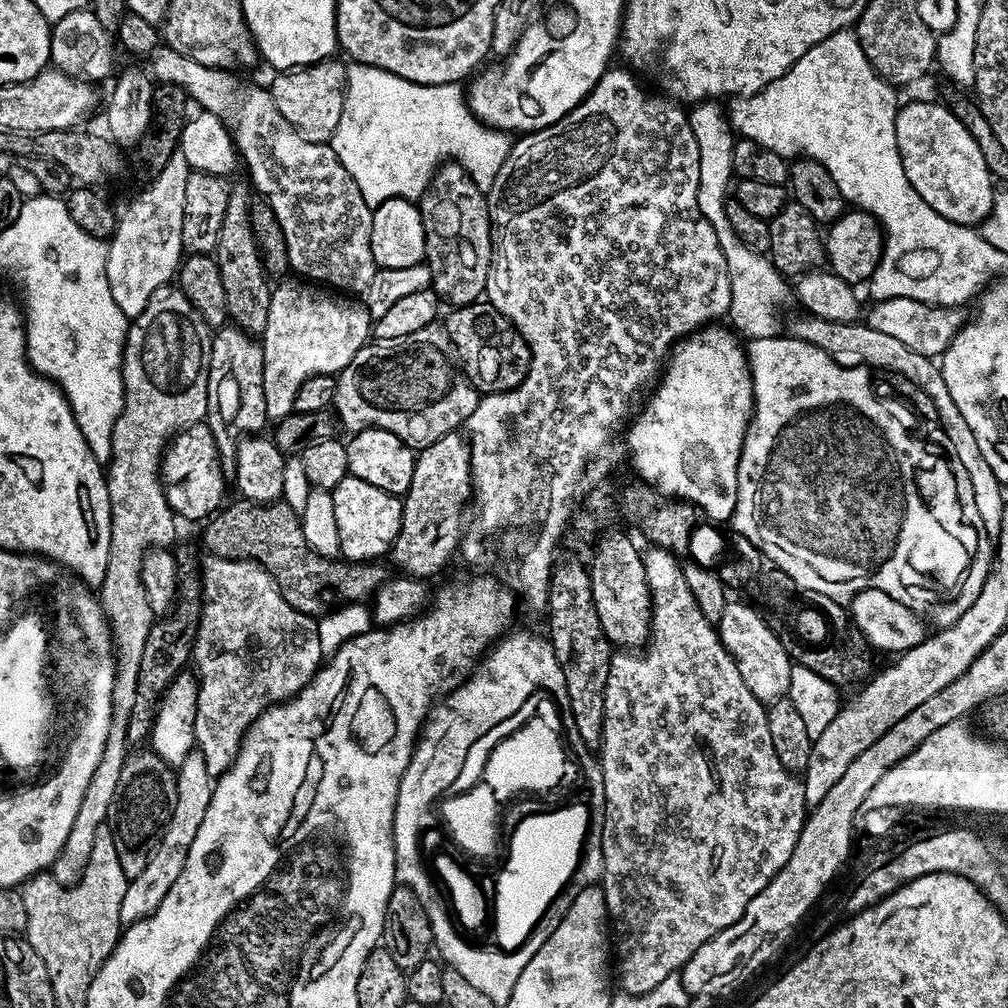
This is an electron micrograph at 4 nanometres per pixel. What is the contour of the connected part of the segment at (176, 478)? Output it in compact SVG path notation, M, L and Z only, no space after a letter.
M207 423L195 424L172 437L162 460L162 483L168 507L177 517L200 521L211 517L225 503L224 479L226 473L220 465L218 446Z

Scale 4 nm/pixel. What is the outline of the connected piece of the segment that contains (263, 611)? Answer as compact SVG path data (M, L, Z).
M205 555L200 565L200 581L204 587L204 601L191 658L198 677L198 706L194 714L195 751L206 758L206 770L214 778L219 778L236 760L240 744L252 723L267 708L279 706L297 696L321 668L326 654L318 638L317 621L305 612L294 610L294 606L282 598L271 574L260 564L252 560Z

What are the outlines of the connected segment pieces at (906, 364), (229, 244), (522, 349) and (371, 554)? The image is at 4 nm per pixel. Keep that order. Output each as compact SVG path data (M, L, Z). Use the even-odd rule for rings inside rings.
M809 314L796 316L792 321L787 321L787 335L795 340L806 342L810 346L818 346L826 355L832 357L837 362L853 366L865 364L875 369L877 373L902 374L918 386L934 402L934 410L938 410L938 423L954 446L955 453L958 454L958 462L962 462L962 467L966 469L966 474L970 478L970 487L974 489L974 506L978 506L978 514L982 518L982 526L986 530L989 538L999 537L1002 526L1002 514L1006 510L1004 504L1004 492L1000 480L990 470L990 462L982 458L982 450L978 450L978 442L974 439L974 434L970 431L970 426L966 423L966 418L962 418L962 410L958 410L954 397L950 395L950 390L946 386L946 378L940 372L939 363L930 357L923 357L917 351L910 350L905 343L898 342L891 335L882 334L879 330L874 330L865 322L830 322L826 318L818 318Z
M247 183L232 184L230 202L226 202L226 215L222 218L222 230L218 230L214 255L222 274L222 287L226 290L229 321L248 335L260 338L266 330L266 318L270 314L273 285L268 273L264 271L264 259L260 256L260 247L250 226L248 210L254 200L248 197L248 192L250 188Z
M487 302L461 304L453 307L446 319L446 331L455 359L468 380L481 394L489 392L508 392L517 388L526 378L530 366L530 350L511 321Z
M351 474L344 476L342 482L338 482L338 486L330 491L338 522L340 556L348 562L376 562L387 557L402 526L401 497L392 496L386 490L378 490L378 486L370 486L370 482L362 482L362 478Z

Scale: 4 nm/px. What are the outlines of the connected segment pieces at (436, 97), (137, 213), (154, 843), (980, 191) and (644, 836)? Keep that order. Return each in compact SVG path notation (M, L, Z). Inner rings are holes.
M353 63L348 68L348 81L344 95L342 118L338 130L334 130L330 145L343 166L358 184L370 208L375 210L382 202L402 198L419 201L437 168L445 162L461 164L481 188L494 186L496 172L502 170L504 157L510 154L514 140L507 132L482 123L468 106L466 92L459 83L415 84L406 78L398 78L381 68L369 64Z
M177 150L170 162L155 173L152 188L130 201L128 209L119 213L116 233L107 241L106 278L110 282L110 294L114 294L114 302L118 302L118 310L126 317L142 314L146 302L150 302L150 294L165 287L171 281L168 279L177 275L184 252L182 218L189 171L186 158Z
M136 750L125 760L120 771L120 785L114 794L110 813L110 827L114 846L118 850L118 862L130 881L146 870L152 852L160 844L165 828L174 814L174 802L178 802L175 771L158 754L151 750Z
M916 100L913 104L899 105L896 113L896 137L898 138L898 150L902 158L902 166L906 170L906 178L914 190L942 218L946 218L955 224L967 224L979 226L991 213L992 199L994 195L994 178L986 166L986 158L982 158L982 150L978 150L978 142L966 130L958 118L943 103L931 104L928 100Z
M652 546L648 550L643 557L646 582L652 595L652 634L648 637L643 654L620 650L612 657L610 674L606 678L606 710L598 749L600 773L604 779L602 887L608 907L610 932L614 937L614 964L620 967L620 984L624 987L621 989L630 996L646 994L666 982L666 978L677 975L684 964L694 958L698 946L706 946L710 938L726 930L726 926L734 926L734 922L742 918L746 906L750 906L753 898L779 874L782 866L790 862L790 854L794 854L794 846L802 834L806 819L803 783L788 772L782 762L778 762L778 754L774 754L774 745L770 743L770 726L766 726L765 705L754 698L750 690L746 690L746 682L742 682L742 674L738 674L734 658L724 649L719 631L713 621L708 620L702 610L698 610L698 602L694 602L694 594L690 594L690 586L686 586L681 561L664 548Z

